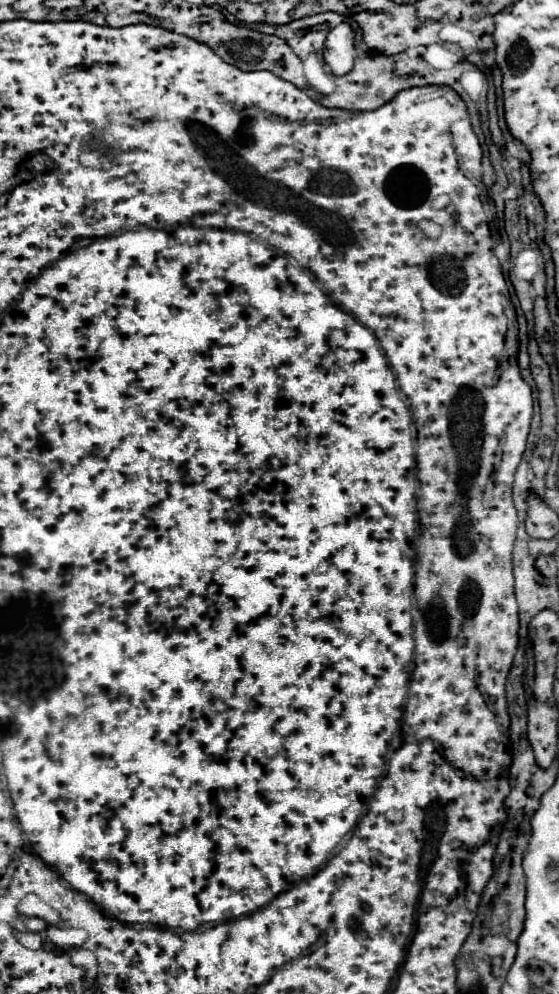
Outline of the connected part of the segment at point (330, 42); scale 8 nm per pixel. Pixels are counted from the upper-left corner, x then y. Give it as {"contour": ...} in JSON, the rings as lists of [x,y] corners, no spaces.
{"contour":[[[340,24],[330,30],[324,44],[324,62],[332,70],[334,76],[348,74],[352,70],[356,50],[354,50],[354,34],[348,24]]]}

